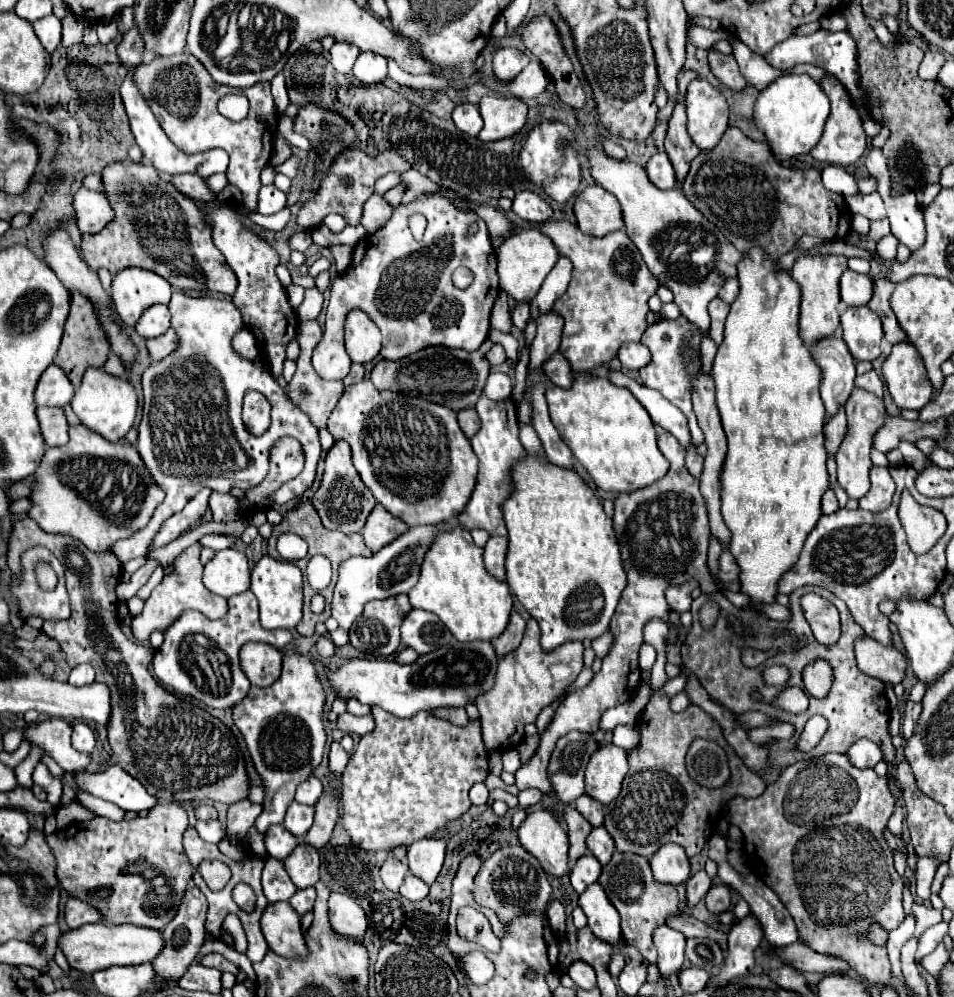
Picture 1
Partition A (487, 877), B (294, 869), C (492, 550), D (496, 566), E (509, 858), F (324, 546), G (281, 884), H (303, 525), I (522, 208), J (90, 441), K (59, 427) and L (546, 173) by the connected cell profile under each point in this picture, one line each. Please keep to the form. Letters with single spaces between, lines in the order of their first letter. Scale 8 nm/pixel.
A E
B
C D
F H
G
I
J
K
L

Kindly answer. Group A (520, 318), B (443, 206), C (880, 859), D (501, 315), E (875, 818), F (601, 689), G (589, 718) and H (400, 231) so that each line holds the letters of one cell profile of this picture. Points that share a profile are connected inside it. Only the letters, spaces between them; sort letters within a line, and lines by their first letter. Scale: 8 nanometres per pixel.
A
B H
C E
D
F G

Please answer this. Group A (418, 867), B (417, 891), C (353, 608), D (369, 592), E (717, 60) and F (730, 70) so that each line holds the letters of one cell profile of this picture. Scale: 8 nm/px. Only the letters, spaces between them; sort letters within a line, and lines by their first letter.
A
B
C D
E F

